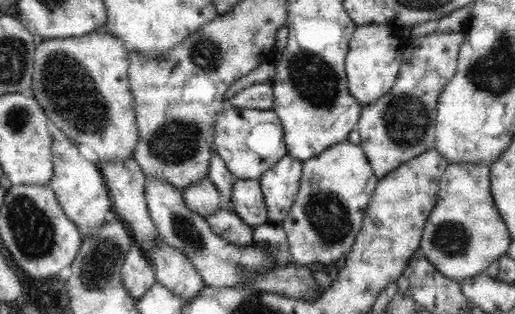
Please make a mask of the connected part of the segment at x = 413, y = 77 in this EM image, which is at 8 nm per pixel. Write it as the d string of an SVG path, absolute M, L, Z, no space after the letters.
M435 32L403 43L402 64L395 84L379 100L362 108L358 120L361 148L377 178L383 178L412 158L435 149L437 105L445 83L455 76L465 32Z

